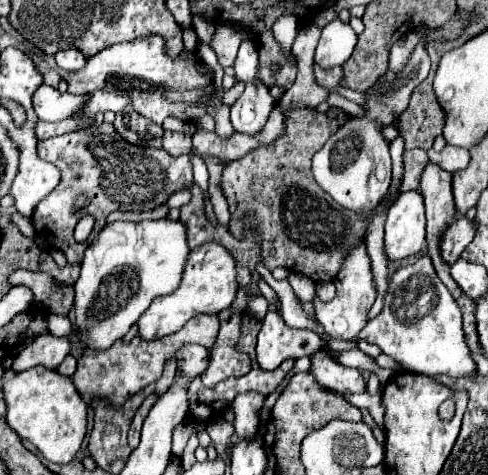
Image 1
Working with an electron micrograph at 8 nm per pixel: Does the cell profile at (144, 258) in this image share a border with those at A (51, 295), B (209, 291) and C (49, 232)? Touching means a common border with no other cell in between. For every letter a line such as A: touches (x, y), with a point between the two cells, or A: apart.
A: touches (73, 295)
B: touches (168, 293)
C: touches (83, 252)

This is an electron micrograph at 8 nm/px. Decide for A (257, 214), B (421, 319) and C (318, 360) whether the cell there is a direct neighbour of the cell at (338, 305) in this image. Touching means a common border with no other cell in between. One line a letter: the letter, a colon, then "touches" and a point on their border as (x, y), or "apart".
A: touches (344, 257)
B: touches (361, 329)
C: apart

